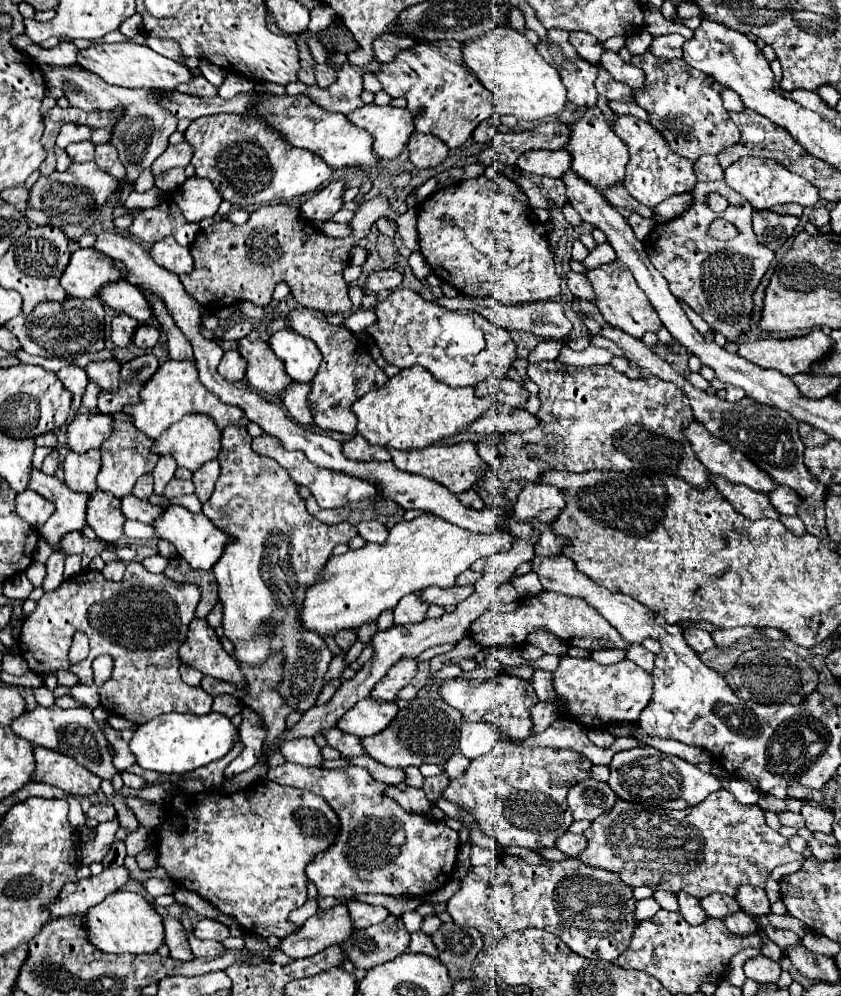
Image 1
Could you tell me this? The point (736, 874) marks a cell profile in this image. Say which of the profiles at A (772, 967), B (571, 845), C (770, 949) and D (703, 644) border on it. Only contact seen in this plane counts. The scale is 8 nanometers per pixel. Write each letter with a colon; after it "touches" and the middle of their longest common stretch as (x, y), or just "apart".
A: apart
B: touches (586, 845)
C: apart
D: apart

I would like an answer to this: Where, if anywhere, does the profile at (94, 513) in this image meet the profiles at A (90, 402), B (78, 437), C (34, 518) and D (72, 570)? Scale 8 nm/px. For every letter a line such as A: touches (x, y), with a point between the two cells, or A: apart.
A: apart
B: apart
C: apart
D: apart

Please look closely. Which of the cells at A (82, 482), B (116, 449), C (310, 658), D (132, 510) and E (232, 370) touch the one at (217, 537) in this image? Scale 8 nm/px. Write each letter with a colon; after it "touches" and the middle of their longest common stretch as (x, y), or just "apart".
A: apart
B: apart
C: touches (224, 532)
D: touches (159, 516)
E: apart

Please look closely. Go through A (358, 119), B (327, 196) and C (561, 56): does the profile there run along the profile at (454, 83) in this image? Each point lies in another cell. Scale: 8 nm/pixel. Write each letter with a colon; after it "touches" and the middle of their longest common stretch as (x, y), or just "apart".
A: touches (413, 118)
B: apart
C: apart

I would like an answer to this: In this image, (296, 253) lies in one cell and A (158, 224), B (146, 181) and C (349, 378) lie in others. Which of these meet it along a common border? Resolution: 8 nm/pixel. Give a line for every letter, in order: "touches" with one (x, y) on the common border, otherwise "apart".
A: touches (194, 238)
B: apart
C: touches (313, 308)

